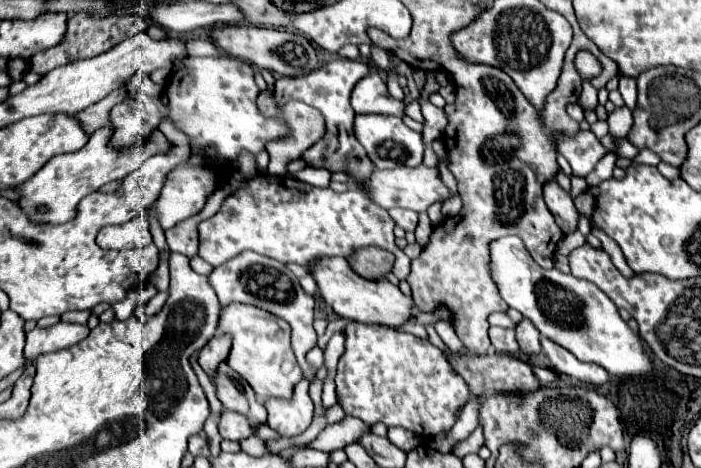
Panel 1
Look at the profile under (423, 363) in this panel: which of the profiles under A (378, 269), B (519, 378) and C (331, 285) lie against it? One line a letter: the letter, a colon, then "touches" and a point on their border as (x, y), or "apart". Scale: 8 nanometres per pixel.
A: apart
B: touches (460, 375)
C: touches (373, 323)

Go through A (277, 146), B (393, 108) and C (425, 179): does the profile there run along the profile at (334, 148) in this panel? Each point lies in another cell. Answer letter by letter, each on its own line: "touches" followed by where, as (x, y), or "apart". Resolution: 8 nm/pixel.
A: touches (308, 105)
B: touches (353, 89)
C: touches (368, 179)

